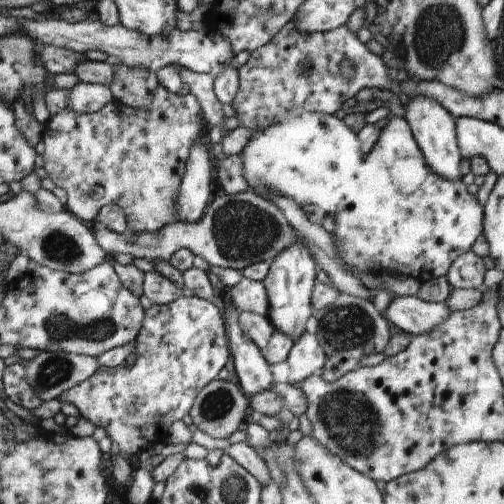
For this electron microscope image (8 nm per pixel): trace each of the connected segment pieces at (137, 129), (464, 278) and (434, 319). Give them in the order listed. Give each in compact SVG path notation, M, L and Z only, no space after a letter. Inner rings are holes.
M161 87L157 103L148 109L134 109L110 101L93 113L77 114L71 108L62 110L43 126L41 166L55 186L66 190L66 208L82 222L93 224L100 209L116 203L125 214L128 229L135 233L156 233L166 225L182 221L178 212L179 186L184 180L193 142L203 136L200 105L193 94L182 96Z
M470 250L453 262L446 277L452 289L477 289L484 282L486 270L482 257Z
M395 296L386 307L384 317L394 328L416 336L432 331L451 312L444 301L429 303L417 296Z

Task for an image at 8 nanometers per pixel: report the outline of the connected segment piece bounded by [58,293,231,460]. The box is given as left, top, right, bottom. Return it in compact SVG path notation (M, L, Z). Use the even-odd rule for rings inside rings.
M183 294L181 297L178 297L176 301L172 301L170 304L159 305L153 303L153 305L145 310L145 320L144 320L144 328L142 328L140 332L140 336L136 338L136 362L131 367L116 367L113 372L103 372L103 373L94 373L89 379L86 379L84 382L77 384L75 387L69 388L67 391L64 391L58 398L60 402L70 402L70 404L74 404L78 409L80 416L86 418L86 420L90 420L94 426L102 426L105 428L106 434L110 437L111 442L114 444L118 444L118 448L124 454L127 454L130 457L136 456L138 460L150 460L150 455L153 454L152 446L152 430L166 432L172 426L173 422L180 420L182 416L186 416L188 414L188 410L192 408L194 399L200 390L202 390L203 386L206 386L209 382L212 382L218 376L218 372L226 366L228 362L228 358L230 358L230 351L228 350L228 339L226 338L226 332L224 332L224 322L222 322L222 316L220 316L220 312L218 312L218 308L216 308L215 304L210 304L210 301L198 298L197 296L192 296Z

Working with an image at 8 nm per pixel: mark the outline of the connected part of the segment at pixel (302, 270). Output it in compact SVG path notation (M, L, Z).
M299 240L270 262L267 277L263 280L269 297L269 316L266 318L273 324L275 330L289 336L294 343L303 336L306 321L312 316L313 302L310 302L310 298L313 298L312 288L317 265L314 259L309 247Z

